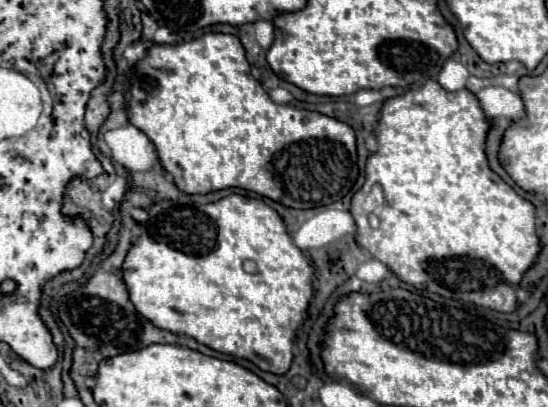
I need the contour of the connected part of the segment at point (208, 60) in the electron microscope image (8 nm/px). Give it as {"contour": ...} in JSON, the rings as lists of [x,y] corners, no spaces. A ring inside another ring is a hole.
{"contour":[[[209,32],[209,34],[203,34],[201,38],[195,38],[191,42],[179,42],[175,46],[173,44],[151,44],[145,58],[141,58],[141,62],[137,64],[137,68],[131,76],[129,122],[149,136],[149,140],[153,142],[153,146],[157,150],[161,166],[165,168],[165,172],[169,172],[173,176],[175,186],[187,194],[207,194],[211,190],[221,190],[221,188],[233,186],[233,188],[245,188],[245,190],[257,192],[257,194],[271,198],[271,200],[275,200],[283,206],[289,206],[289,208],[319,208],[319,206],[329,206],[329,204],[341,200],[355,184],[357,172],[359,172],[353,128],[335,120],[335,118],[319,114],[319,112],[295,108],[289,104],[275,104],[269,98],[269,94],[261,88],[261,84],[249,74],[249,62],[245,58],[245,50],[243,50],[239,38],[231,36],[231,34]]]}

